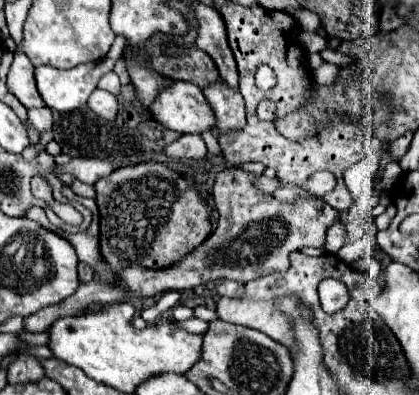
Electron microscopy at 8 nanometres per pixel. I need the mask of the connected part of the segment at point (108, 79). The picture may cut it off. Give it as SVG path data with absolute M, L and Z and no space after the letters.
M108 72L108 74L104 74L104 76L100 78L100 82L98 82L98 88L102 88L102 90L108 90L110 94L118 96L118 94L120 94L120 80L118 80L118 76L116 76L114 72Z

